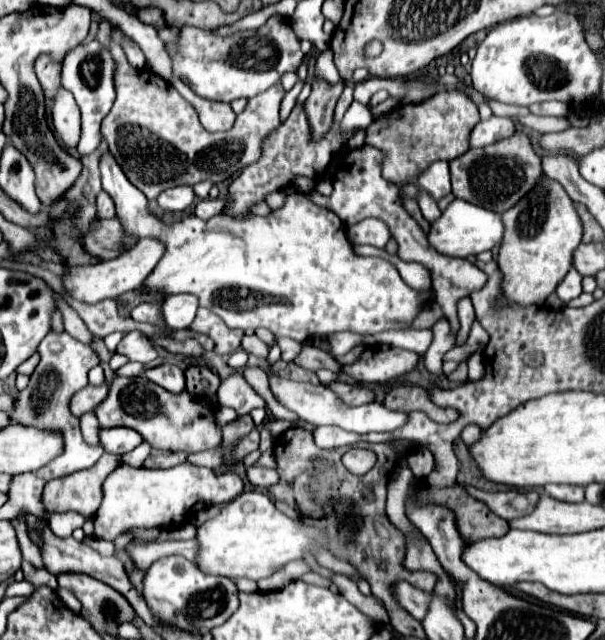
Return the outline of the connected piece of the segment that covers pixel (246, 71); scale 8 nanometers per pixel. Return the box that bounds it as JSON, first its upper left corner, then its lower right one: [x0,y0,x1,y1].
[172,16,304,102]

